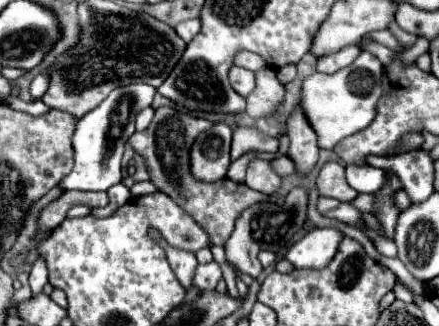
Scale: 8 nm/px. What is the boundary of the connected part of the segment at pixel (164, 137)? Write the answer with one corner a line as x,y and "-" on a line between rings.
158,107
148,129
144,129
142,133
134,133
128,141
140,155
144,155
146,165
150,169
150,181
174,203
178,203
178,207
182,207
190,217
194,217
194,221
198,221
198,225
208,233
210,247
224,245
234,231
234,223
242,215
242,211
252,207
254,203
264,201
264,195
250,191
246,185
234,183
228,177
208,185
194,183
194,179
190,179
190,143
194,143
198,133
206,131
212,125
212,121
196,117
192,113
180,113
174,107

